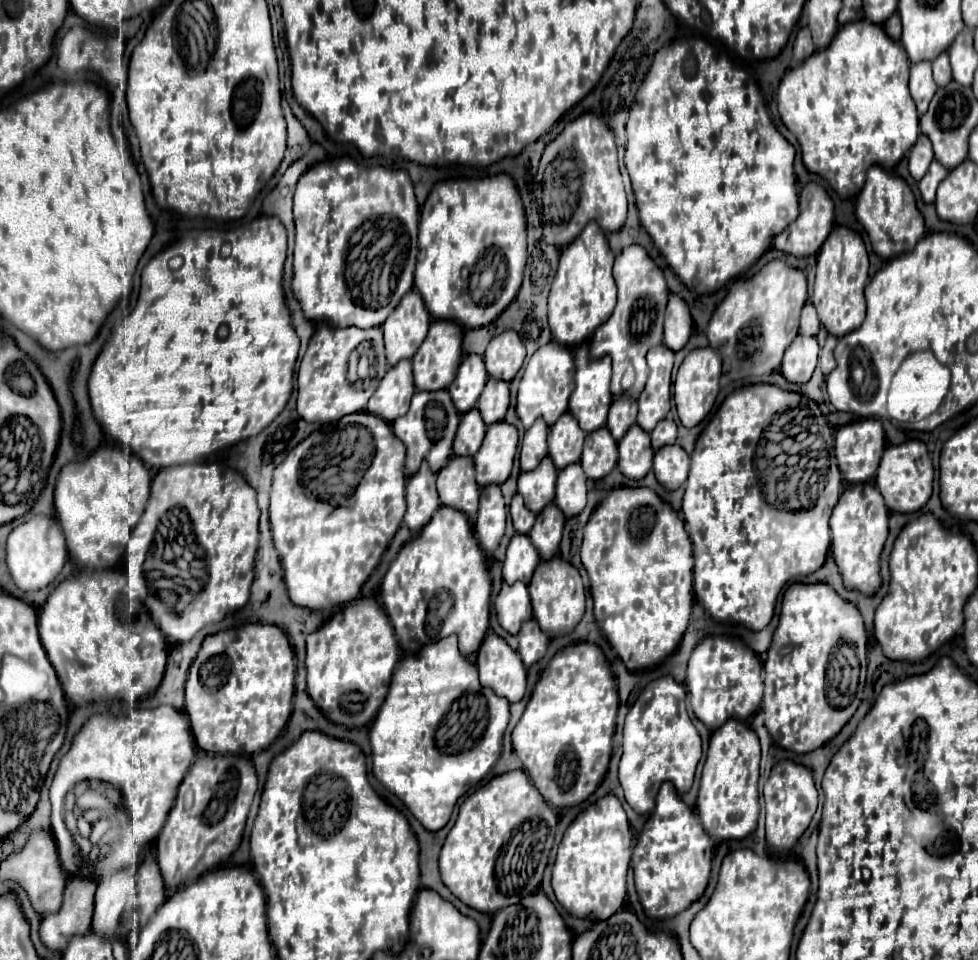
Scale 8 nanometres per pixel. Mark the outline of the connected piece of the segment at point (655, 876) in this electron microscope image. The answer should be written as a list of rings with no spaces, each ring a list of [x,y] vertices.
[[[663,782],[655,810],[645,822],[633,848],[633,874],[639,900],[649,918],[671,918],[697,900],[711,876],[713,838],[705,832],[695,808],[681,802],[675,786]]]

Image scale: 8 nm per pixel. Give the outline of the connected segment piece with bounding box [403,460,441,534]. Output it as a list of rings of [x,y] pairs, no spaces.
[[[423,460],[421,468],[407,480],[407,512],[403,522],[413,534],[417,534],[431,520],[439,506],[441,502],[435,488],[435,474]]]

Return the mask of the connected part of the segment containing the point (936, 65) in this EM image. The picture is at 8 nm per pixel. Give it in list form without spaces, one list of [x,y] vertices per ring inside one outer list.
[[[943,52],[941,56],[937,56],[933,60],[933,78],[935,78],[935,82],[939,86],[941,84],[949,84],[949,80],[951,80],[951,66],[949,66],[947,52]]]

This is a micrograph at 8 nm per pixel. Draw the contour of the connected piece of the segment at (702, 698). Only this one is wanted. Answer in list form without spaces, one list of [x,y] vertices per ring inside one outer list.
[[[707,636],[691,652],[687,666],[687,688],[691,692],[691,708],[695,716],[709,728],[717,730],[725,720],[745,720],[759,710],[763,696],[759,656],[741,640],[731,636]]]

